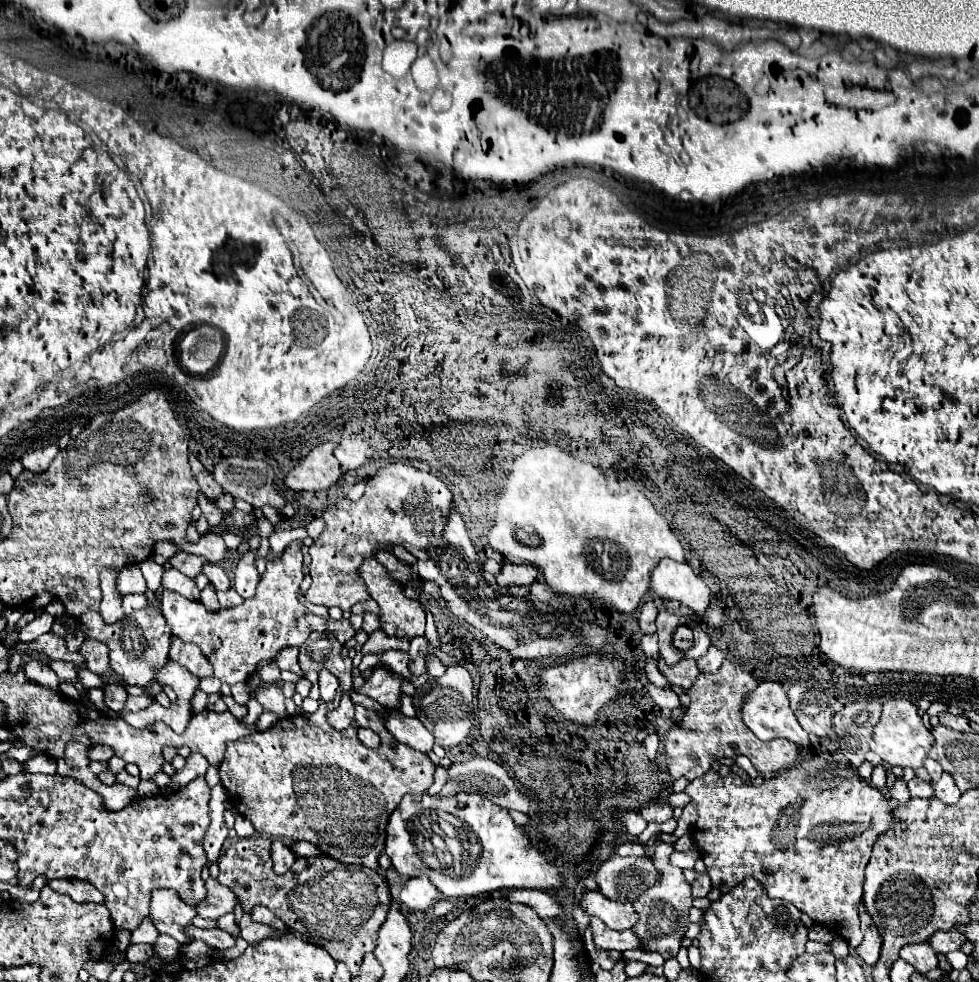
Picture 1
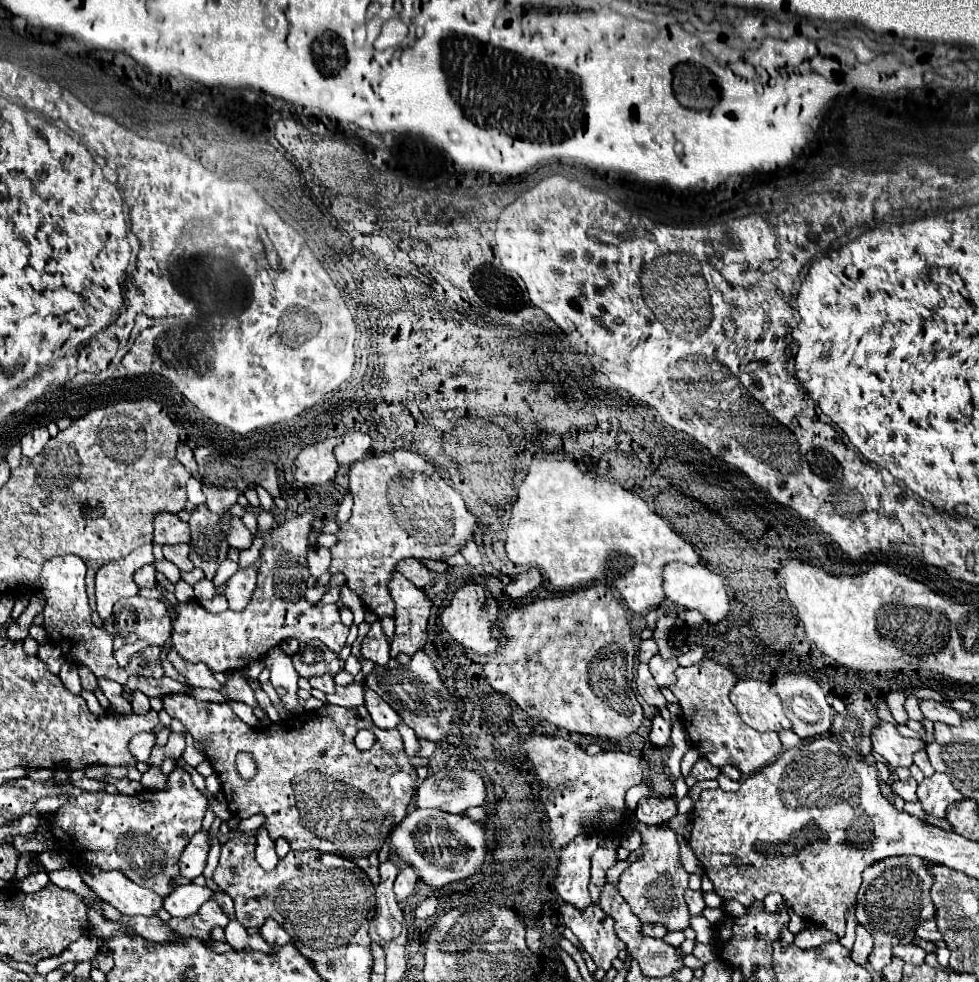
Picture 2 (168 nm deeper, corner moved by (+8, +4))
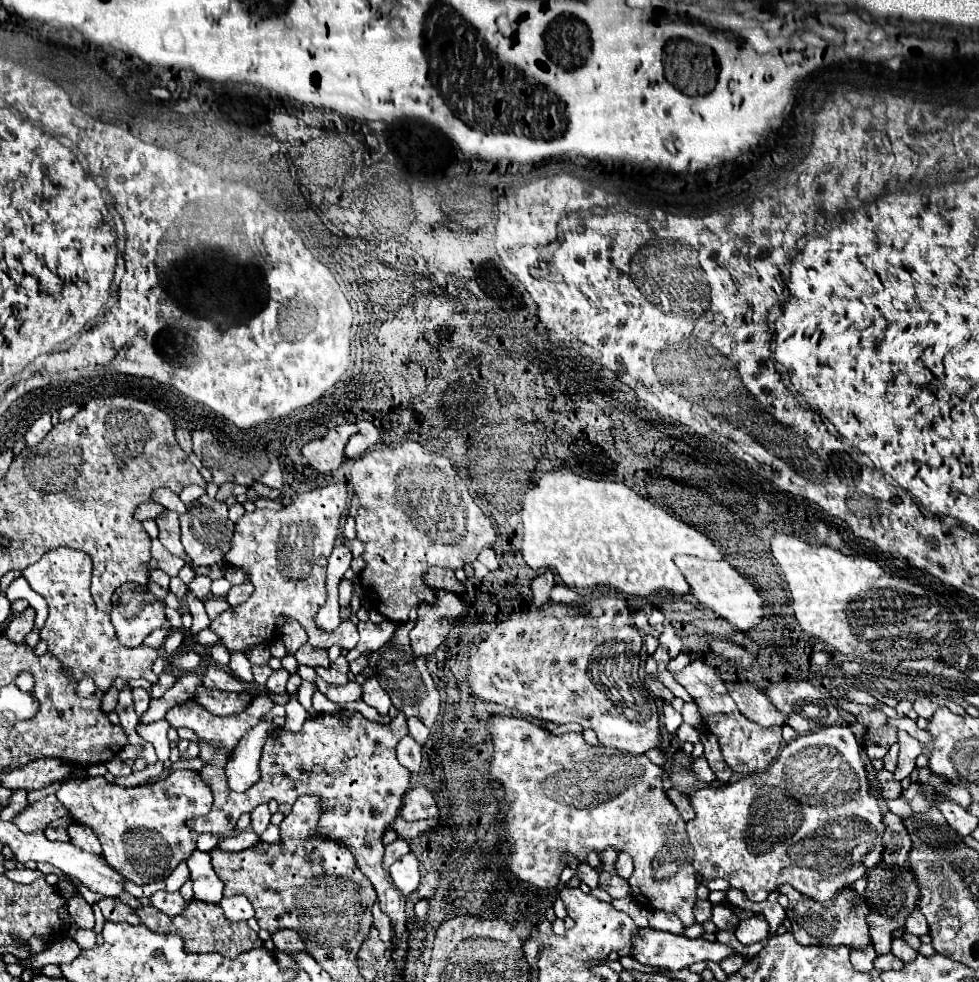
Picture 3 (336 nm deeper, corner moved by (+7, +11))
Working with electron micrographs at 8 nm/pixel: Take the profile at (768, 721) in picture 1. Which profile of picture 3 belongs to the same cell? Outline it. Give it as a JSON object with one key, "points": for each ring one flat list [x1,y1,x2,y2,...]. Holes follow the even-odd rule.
{"points":[[737,682,729,684,729,694,733,696,739,712,761,726,781,726,785,716,773,708,771,700,763,690,759,690,751,682]]}

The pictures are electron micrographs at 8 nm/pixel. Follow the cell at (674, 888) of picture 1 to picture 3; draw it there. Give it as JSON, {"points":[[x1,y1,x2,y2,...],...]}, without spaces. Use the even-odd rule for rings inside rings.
{"points":[[495,714,489,718,489,740,493,742,493,748,495,748,495,754,493,754,493,760,489,764,489,780,493,786,499,786,503,792,505,792,505,810,503,810,503,816,505,816,505,842,507,842,507,868,523,882,535,886,535,888,557,888,559,886,559,876,561,876,561,870,565,868,565,862,561,860,563,852,571,852,571,856,577,856,577,860,585,862,587,860,587,854,593,850,597,854,608,846,613,846,617,852,627,852,631,858,633,858,633,864,635,864,635,870,633,870,633,876,629,878,629,886,631,886,631,896,647,906,647,908,655,908,655,910,665,910,665,912,675,912,681,922,685,926,693,926,695,924,695,918,693,918,693,906,697,902,697,880,695,880,695,870,693,870,693,846,689,844,689,838,687,838,687,832,685,832,685,822,681,820,681,814,677,812,677,808,673,806,673,802,667,798,665,790,663,790,663,770,659,766,655,766,647,756,637,756,637,754,631,754,631,752,621,752,617,748,607,748,603,744,599,746,591,746,583,740,581,734,577,732,567,732,563,736,553,736,549,734,547,730,543,730,541,726,537,726,535,722,529,722,527,718,513,718,513,716,501,716,501,714]]}

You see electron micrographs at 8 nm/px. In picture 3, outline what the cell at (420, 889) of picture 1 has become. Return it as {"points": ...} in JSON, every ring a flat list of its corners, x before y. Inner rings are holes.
{"points":[[413,852,405,854,401,860,397,860,389,868,389,874,393,878,395,888,403,896,409,896,419,886,419,860,417,860,417,856]]}

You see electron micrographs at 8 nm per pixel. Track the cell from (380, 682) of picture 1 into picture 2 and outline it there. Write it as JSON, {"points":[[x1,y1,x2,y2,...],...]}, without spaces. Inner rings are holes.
{"points":[[350,683,350,685,336,685,336,691,332,695,326,695,328,697,328,703,334,703,334,705,342,705,342,707,358,707,362,705,362,699,364,699,364,689,366,689,366,683]]}

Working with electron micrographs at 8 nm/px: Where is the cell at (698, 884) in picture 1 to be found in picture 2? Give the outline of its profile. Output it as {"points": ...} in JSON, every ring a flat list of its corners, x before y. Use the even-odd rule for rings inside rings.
{"points":[[686,891,686,903,688,903,690,913,694,913,694,915,702,913,702,909,704,909,702,891]]}

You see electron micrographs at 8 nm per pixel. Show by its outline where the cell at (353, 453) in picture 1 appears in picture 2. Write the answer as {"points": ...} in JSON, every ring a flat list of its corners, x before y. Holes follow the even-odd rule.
{"points":[[348,433,344,435,342,445,336,447,336,461,338,465,352,465,354,461,360,461,362,455,366,455,370,449,370,437,364,433]]}

